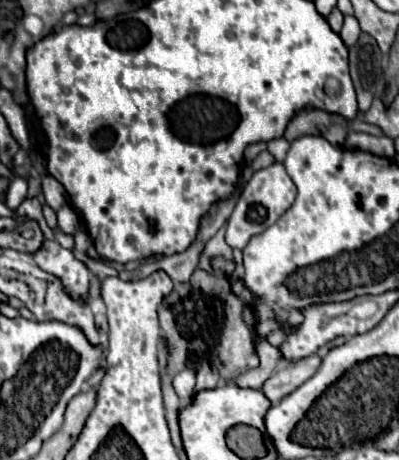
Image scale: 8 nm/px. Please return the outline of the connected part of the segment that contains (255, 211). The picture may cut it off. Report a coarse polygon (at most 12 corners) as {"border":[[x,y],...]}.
{"border":[[283,163],[255,171],[227,221],[243,249],[293,205]]}

